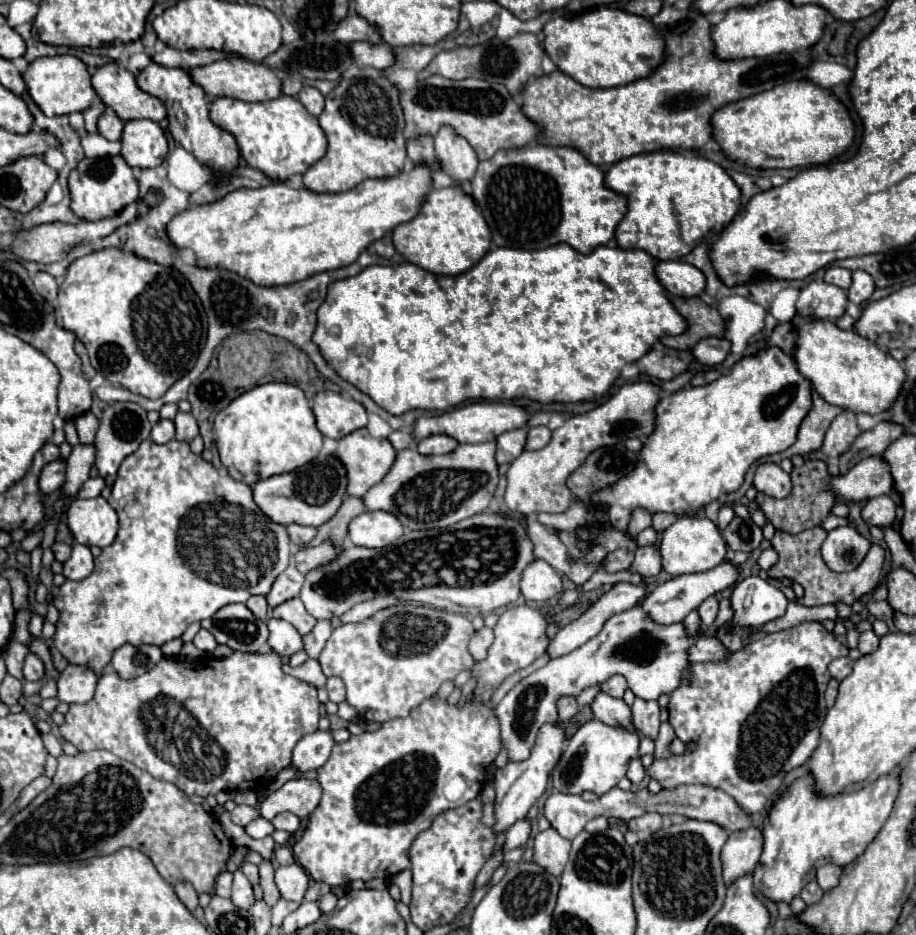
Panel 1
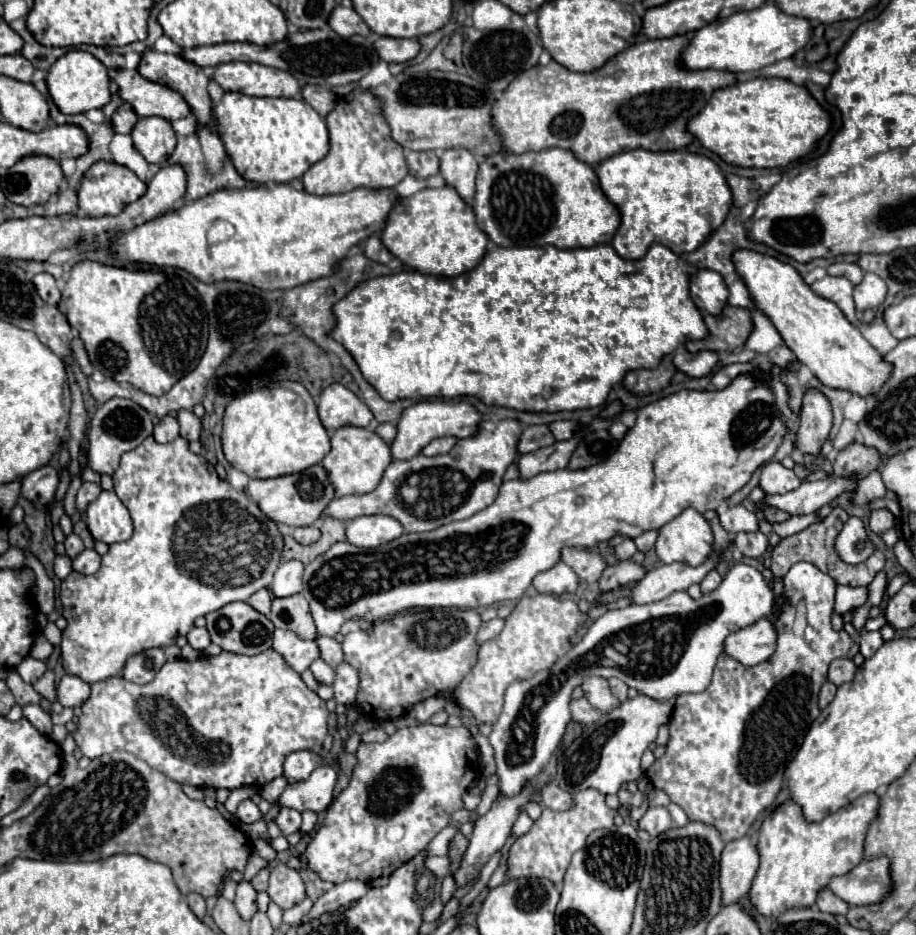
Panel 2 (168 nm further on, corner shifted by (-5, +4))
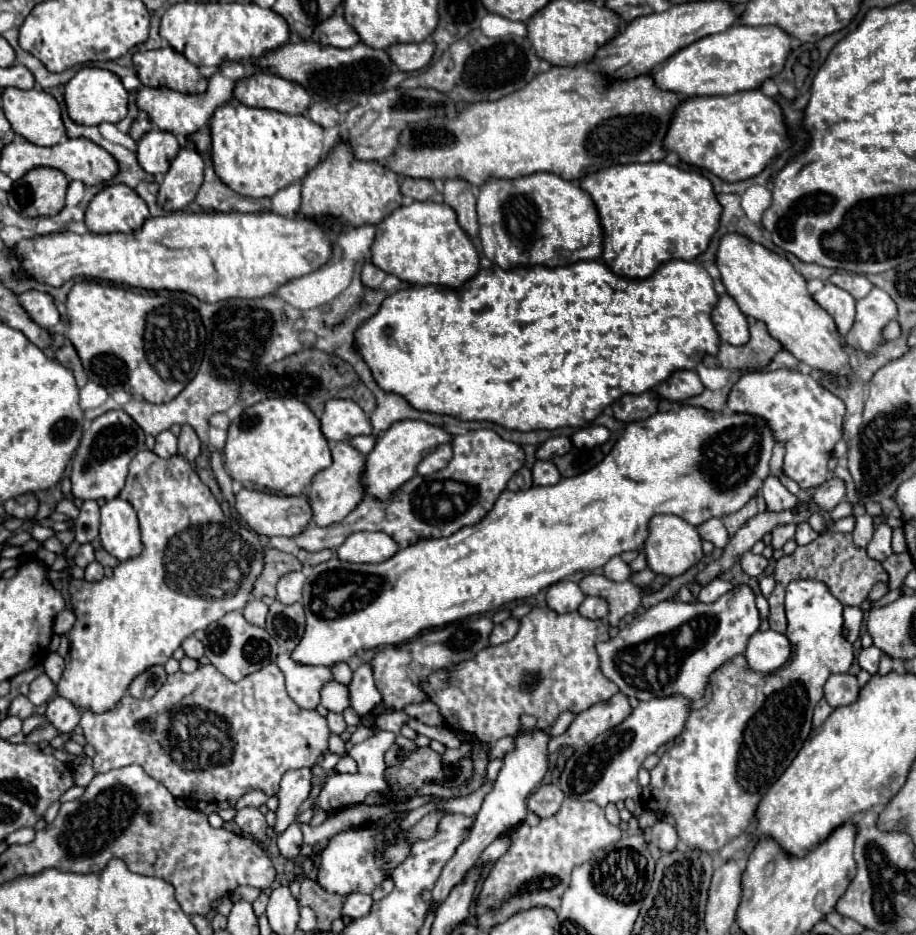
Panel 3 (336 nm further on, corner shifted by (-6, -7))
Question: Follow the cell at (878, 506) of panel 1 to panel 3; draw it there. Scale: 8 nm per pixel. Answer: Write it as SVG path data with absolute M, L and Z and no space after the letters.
M881 523L877 525L877 531L867 545L867 555L875 561L885 561L891 553L891 527L887 523Z

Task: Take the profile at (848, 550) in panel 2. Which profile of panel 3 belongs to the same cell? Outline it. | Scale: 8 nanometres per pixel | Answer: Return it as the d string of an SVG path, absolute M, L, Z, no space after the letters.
M861 515L857 517L857 525L855 525L855 531L853 531L853 539L855 539L855 545L857 547L867 547L867 543L871 541L875 533L875 523L873 523L873 517L871 515Z

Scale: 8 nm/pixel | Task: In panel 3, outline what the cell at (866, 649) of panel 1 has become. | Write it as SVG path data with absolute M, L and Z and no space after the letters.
M871 645L871 647L867 647L867 649L863 649L859 653L859 659L857 661L859 661L861 669L869 671L871 675L875 675L877 673L877 667L879 667L879 659L881 659L881 651L875 645Z

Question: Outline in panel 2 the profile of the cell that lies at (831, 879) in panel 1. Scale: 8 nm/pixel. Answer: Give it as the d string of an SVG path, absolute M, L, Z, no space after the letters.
M888 858L878 860L862 860L848 874L830 878L828 888L848 904L866 906L880 902L890 890L890 874L888 874Z

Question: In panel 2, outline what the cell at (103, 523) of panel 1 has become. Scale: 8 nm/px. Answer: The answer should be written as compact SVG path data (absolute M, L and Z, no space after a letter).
M114 492L102 494L86 508L86 526L94 540L114 544L132 536L132 520L126 506Z

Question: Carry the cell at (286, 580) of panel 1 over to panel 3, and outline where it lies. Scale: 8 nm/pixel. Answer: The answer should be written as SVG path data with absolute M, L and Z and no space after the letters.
M293 571L283 575L277 581L277 599L285 605L297 603L301 601L301 591L303 591L303 583L305 583L305 575L301 571Z

